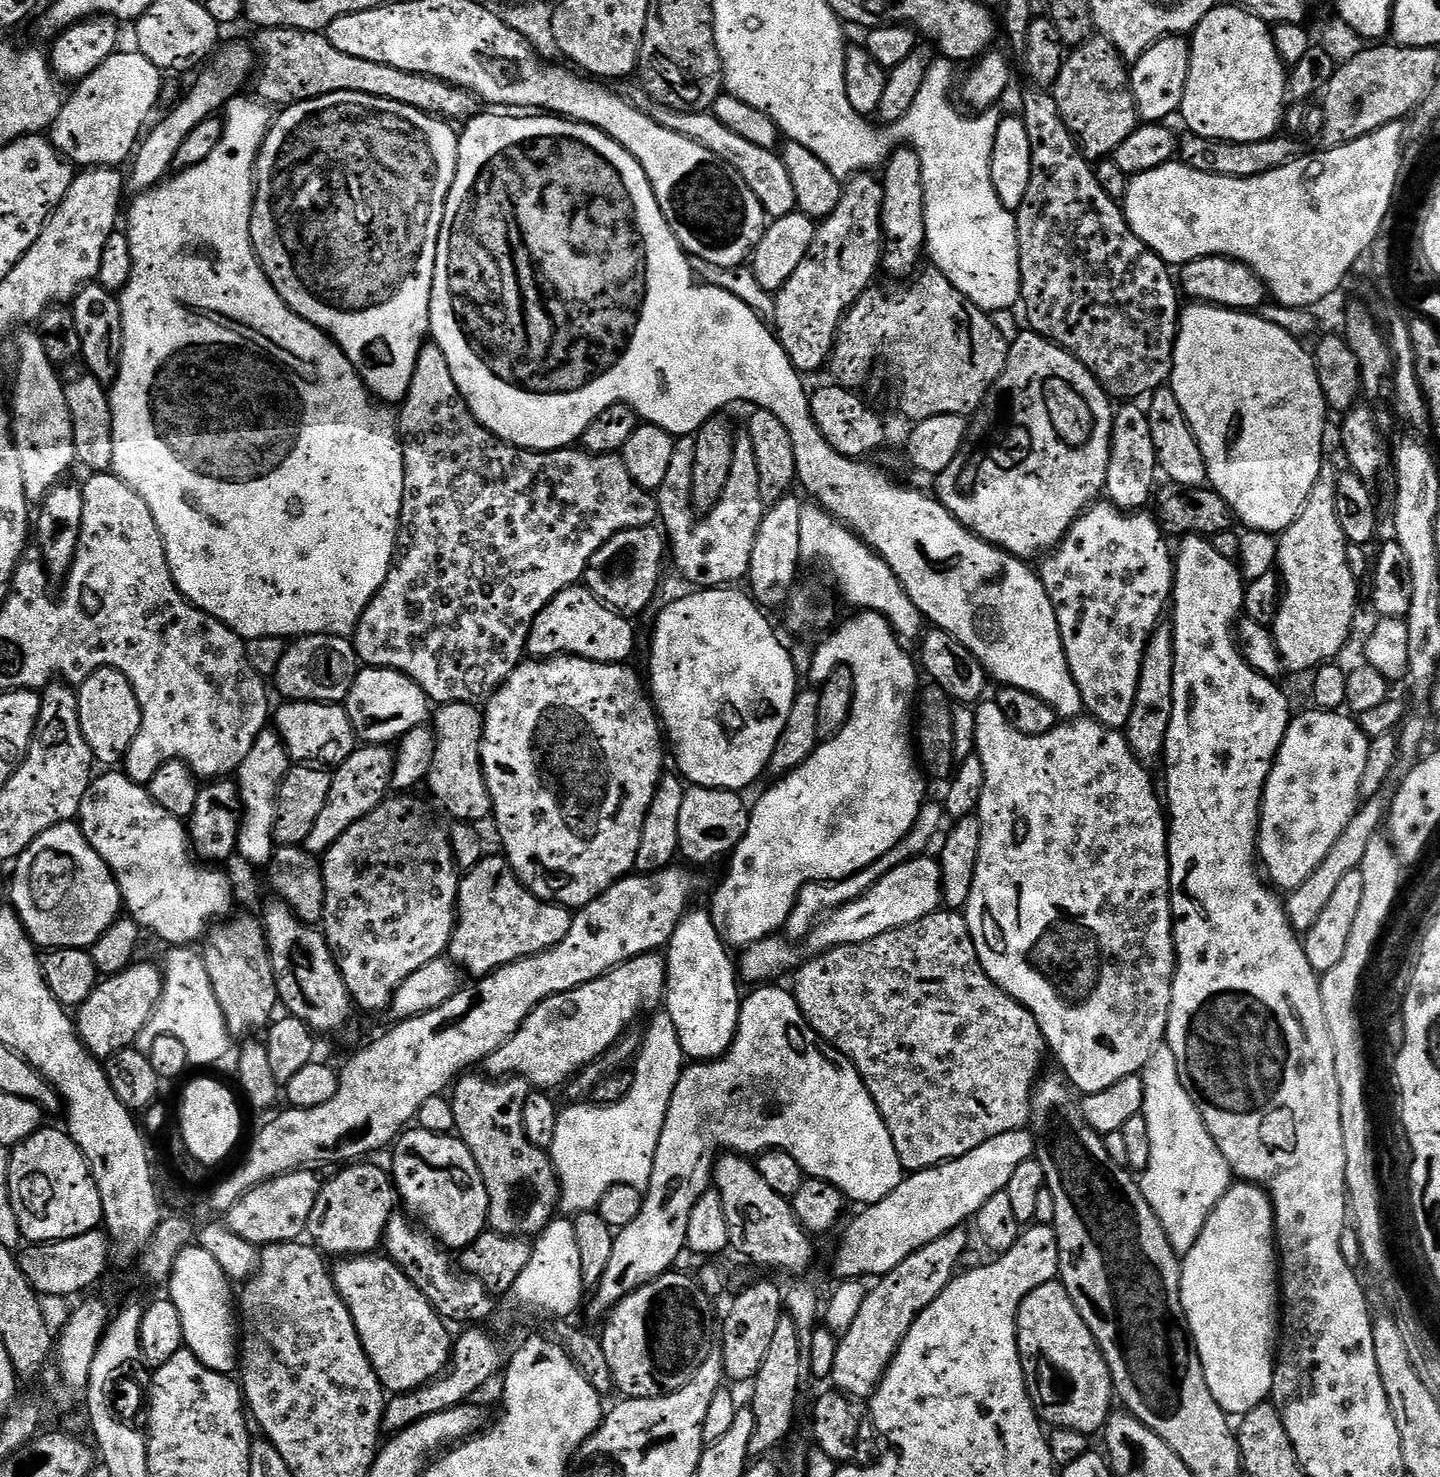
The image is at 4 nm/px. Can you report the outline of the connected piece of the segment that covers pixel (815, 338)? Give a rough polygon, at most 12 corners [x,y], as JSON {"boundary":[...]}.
{"boundary":[[857,172],[790,282],[774,331],[801,374],[884,254],[884,186]]}

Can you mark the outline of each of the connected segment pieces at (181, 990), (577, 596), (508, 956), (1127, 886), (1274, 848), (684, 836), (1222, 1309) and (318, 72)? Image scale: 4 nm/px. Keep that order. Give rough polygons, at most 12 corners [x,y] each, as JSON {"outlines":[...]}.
{"outlines":[[[174,946],[163,993],[134,1047],[176,1037],[189,1065],[227,1056],[232,1037],[203,955]],[[589,588],[559,592],[534,618],[532,658],[631,661],[629,617]],[[507,855],[463,873],[447,955],[472,978],[558,946],[573,913]],[[975,705],[966,909],[1084,1096],[1168,1035],[1168,824],[1123,731]],[[1340,710],[1289,719],[1258,860],[1293,892],[1358,811],[1370,741]],[[685,787],[679,855],[727,857],[748,829],[740,792]],[[1233,1183],[1180,1301],[1229,1417],[1272,1394],[1276,1217]],[[319,32],[255,34],[269,106],[357,92],[464,122],[481,101],[334,50]]]}

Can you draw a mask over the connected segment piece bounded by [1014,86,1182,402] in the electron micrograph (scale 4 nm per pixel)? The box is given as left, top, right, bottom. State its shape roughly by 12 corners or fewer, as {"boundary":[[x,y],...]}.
{"boundary":[[1028,86],[1027,327],[1109,397],[1165,387],[1170,266]]}

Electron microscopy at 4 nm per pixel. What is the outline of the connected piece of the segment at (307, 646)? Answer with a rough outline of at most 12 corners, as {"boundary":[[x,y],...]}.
{"boundary":[[342,636],[285,647],[274,683],[288,702],[347,701],[356,647]]}

